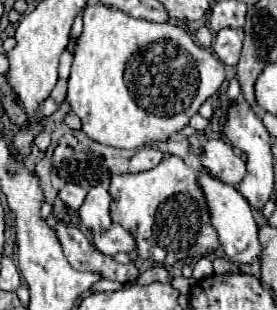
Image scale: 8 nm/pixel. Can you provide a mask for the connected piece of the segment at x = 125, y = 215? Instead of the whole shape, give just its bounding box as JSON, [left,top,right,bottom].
[111,156,221,268]

